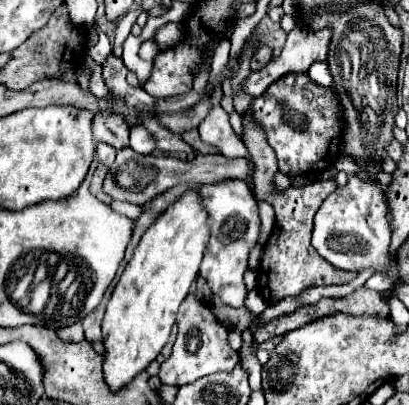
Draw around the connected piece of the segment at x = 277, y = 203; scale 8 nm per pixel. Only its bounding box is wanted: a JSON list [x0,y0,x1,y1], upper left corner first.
[243,109,355,305]

